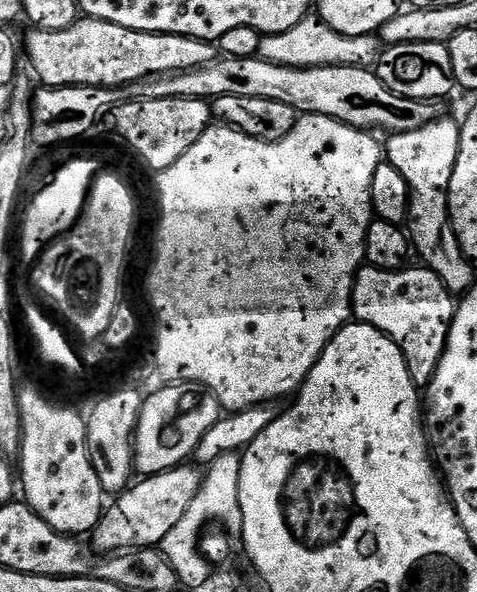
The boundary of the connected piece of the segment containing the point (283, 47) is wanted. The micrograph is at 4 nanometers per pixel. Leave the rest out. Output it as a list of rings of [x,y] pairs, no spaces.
[[[318,16],[303,18],[289,32],[268,34],[258,52],[258,57],[278,66],[296,66],[308,70],[310,66],[366,66],[374,67],[379,61],[381,42],[375,34],[365,36],[345,36],[341,32],[333,32],[329,24],[325,24]]]

